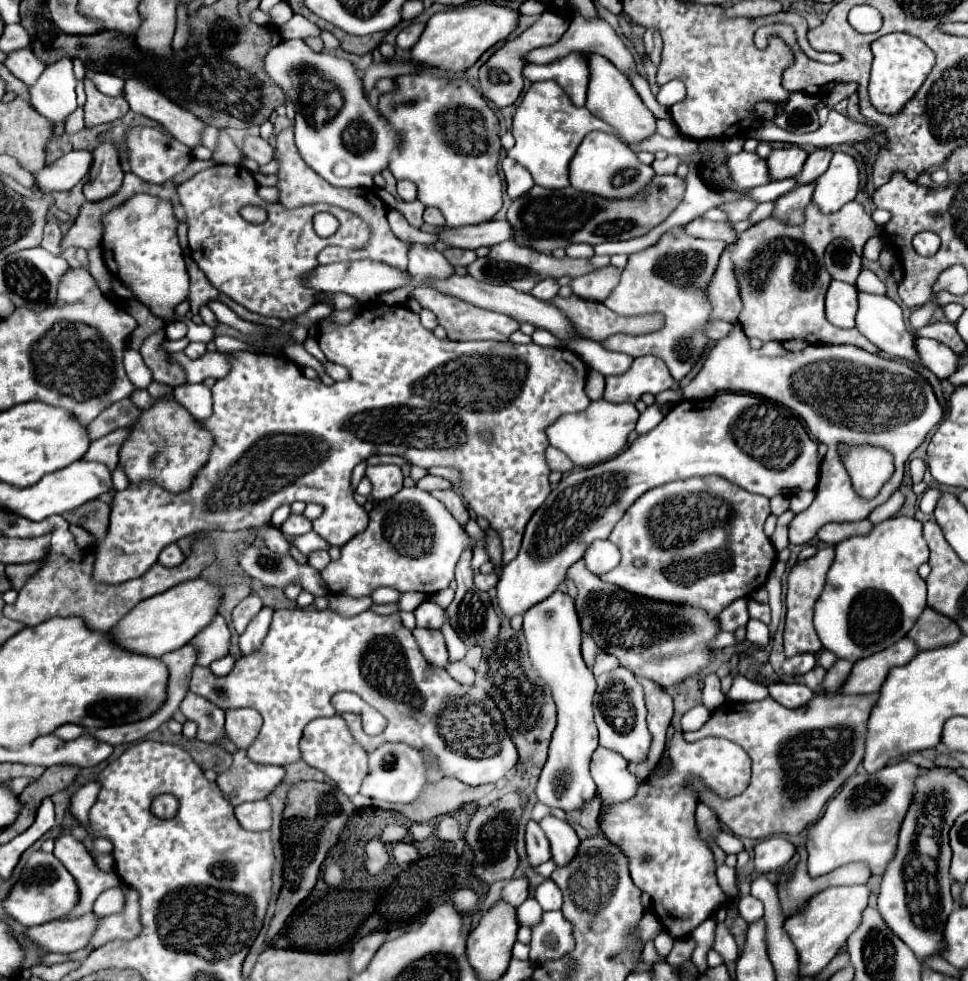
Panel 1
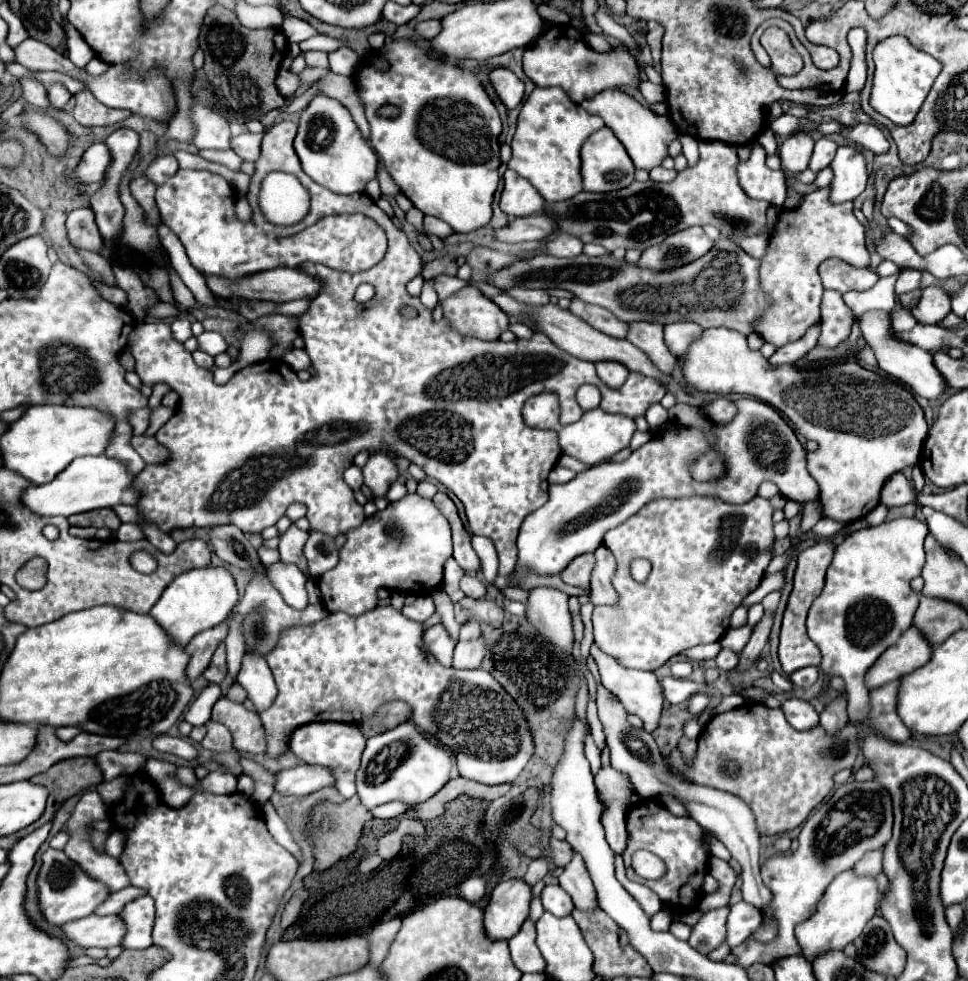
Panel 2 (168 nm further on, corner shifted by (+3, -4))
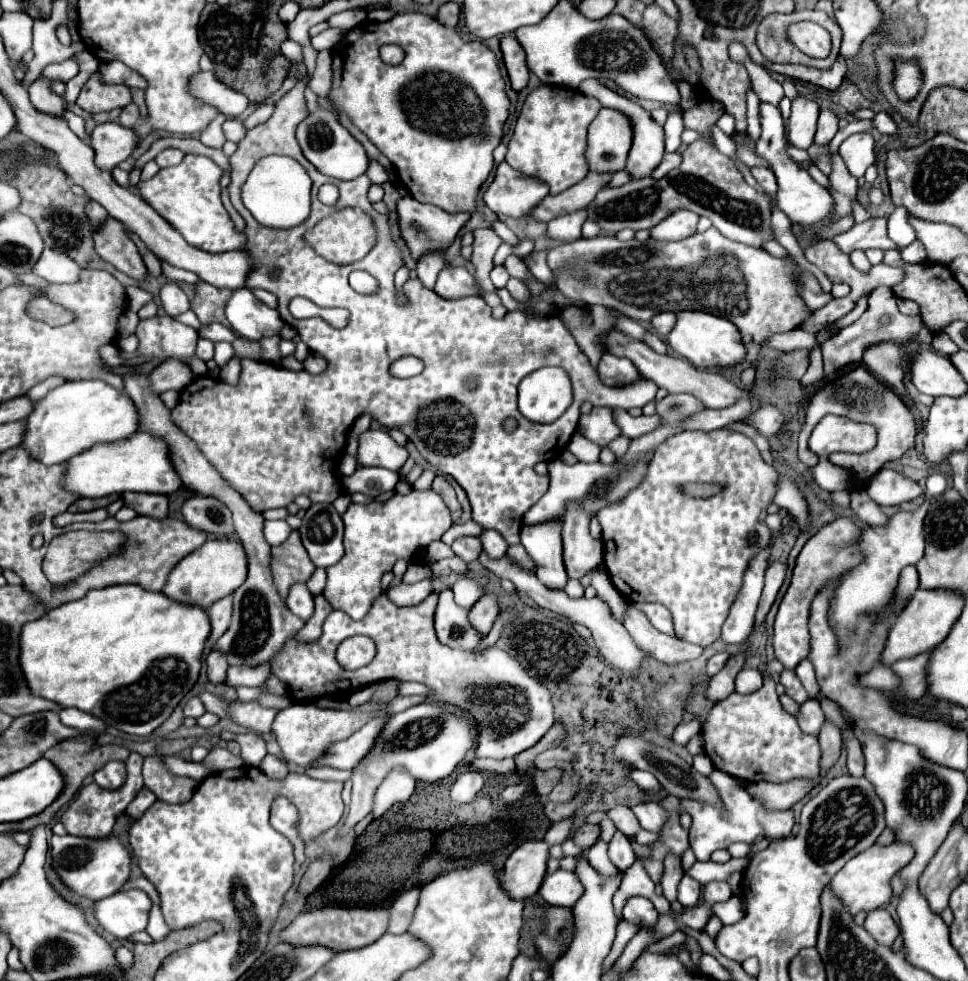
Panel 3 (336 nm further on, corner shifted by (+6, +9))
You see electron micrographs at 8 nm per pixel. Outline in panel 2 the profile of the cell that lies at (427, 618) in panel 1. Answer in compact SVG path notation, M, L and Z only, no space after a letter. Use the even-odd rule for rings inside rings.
M423 595L423 597L417 597L411 605L405 605L401 609L401 613L413 621L427 621L433 613L435 613L435 605L433 605L433 599L429 595Z

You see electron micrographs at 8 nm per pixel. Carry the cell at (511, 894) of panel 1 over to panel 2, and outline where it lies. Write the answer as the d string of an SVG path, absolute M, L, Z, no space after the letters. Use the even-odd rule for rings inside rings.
M543 857L533 859L533 861L529 863L527 873L525 873L525 881L527 881L529 885L535 885L535 883L537 883L539 879L543 879L547 873L549 873L549 861L543 859Z

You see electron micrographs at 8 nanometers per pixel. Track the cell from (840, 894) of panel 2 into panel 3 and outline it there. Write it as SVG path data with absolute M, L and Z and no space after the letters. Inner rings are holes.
M894 842L890 846L874 844L868 850L854 856L850 862L846 862L846 866L830 880L828 888L840 900L840 904L844 904L844 908L848 908L848 912L852 912L852 916L856 916L858 912L872 912L890 902L890 898L892 898L890 878L902 866L906 866L912 856L914 856L914 850L910 844L898 844L898 842Z

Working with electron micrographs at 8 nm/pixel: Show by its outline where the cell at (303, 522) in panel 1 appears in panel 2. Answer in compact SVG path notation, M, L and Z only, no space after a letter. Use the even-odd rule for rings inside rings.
M291 525L287 529L287 533L281 535L281 543L279 543L279 553L281 553L281 561L283 563L291 563L297 565L305 575L307 571L307 561L303 557L303 545L307 541L307 531L297 529L295 525Z

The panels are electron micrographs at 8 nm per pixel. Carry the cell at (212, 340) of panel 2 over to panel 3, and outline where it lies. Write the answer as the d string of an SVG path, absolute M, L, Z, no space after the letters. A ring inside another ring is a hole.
M214 342L214 358L220 360L220 362L216 362L218 366L224 366L232 356L234 356L232 344L228 344L228 342Z

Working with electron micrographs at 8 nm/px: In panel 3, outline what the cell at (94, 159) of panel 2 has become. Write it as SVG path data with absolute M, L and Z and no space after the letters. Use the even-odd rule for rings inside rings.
M116 122L98 124L90 134L90 146L96 152L96 166L104 170L112 170L120 162L124 162L136 148L136 144L138 142L134 130L122 128Z

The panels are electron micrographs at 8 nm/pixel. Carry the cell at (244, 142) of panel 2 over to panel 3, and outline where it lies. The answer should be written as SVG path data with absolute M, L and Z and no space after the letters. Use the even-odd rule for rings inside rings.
M226 120L222 124L222 130L224 130L226 138L232 140L232 142L236 142L236 144L246 136L246 126L244 126L242 120Z

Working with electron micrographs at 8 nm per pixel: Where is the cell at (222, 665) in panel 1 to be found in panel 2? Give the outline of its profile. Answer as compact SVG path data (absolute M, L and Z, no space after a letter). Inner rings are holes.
M207 685L201 695L191 703L191 707L185 713L185 721L191 725L205 725L211 719L211 709L215 701L221 697L219 685Z

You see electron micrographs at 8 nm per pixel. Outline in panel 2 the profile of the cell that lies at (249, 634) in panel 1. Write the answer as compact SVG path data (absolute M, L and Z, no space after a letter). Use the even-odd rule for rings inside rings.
M247 653L243 657L243 665L237 675L237 681L247 691L247 697L253 701L257 713L273 705L277 697L277 685L263 657L251 657L251 653Z

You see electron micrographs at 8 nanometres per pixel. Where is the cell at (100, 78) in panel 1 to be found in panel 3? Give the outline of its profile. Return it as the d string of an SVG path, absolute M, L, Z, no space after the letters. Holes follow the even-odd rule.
M68 58L68 60L58 62L58 64L48 64L42 70L42 76L50 78L50 80L60 80L60 82L68 82L76 74L78 74L78 64L74 62L74 58Z

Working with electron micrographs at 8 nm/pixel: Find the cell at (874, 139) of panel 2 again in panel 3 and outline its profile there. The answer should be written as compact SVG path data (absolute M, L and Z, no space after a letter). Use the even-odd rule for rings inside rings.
M878 112L876 116L874 116L874 128L880 132L880 134L896 134L896 124L894 124L894 120L886 114L886 112Z

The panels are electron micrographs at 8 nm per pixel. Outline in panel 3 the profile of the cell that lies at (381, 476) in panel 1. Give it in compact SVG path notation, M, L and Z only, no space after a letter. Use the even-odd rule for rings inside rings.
M368 430L360 436L358 444L358 464L360 466L380 466L398 472L406 462L406 448L398 446L388 430Z

